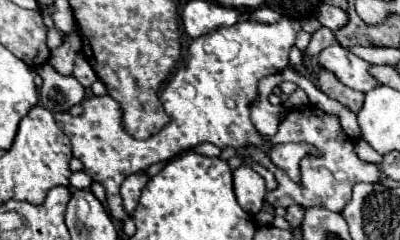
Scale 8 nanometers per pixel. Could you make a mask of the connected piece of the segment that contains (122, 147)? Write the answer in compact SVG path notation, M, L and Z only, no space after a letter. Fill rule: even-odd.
M282 17L278 23L272 23L272 25L262 25L256 21L240 21L232 27L220 27L208 35L194 39L190 45L188 63L176 71L176 75L168 81L159 96L166 113L172 117L172 121L162 131L154 133L148 139L134 139L132 135L128 135L124 131L124 127L120 123L120 119L124 115L122 107L110 95L102 95L102 97L92 95L92 97L84 99L82 101L84 113L78 117L72 117L70 113L56 113L56 125L58 127L62 125L64 135L72 143L74 157L78 157L84 163L84 173L90 175L94 181L98 181L106 189L106 203L108 203L110 213L120 221L128 217L122 209L120 185L132 173L146 171L154 163L168 161L174 155L182 153L190 147L196 147L204 141L210 141L210 143L218 145L220 149L226 149L226 147L238 149L244 145L260 145L262 137L258 135L258 131L254 129L254 125L250 121L250 103L256 97L258 81L266 75L280 73L288 65L288 53L294 47L294 39L296 39L298 31L300 31L298 21Z

